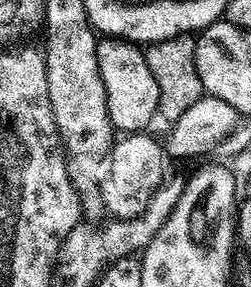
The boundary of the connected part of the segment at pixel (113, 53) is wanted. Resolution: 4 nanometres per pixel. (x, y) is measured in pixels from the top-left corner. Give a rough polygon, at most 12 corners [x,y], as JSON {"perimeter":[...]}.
{"perimeter":[[97,40],[107,113],[121,133],[158,118],[159,85],[144,50]]}

